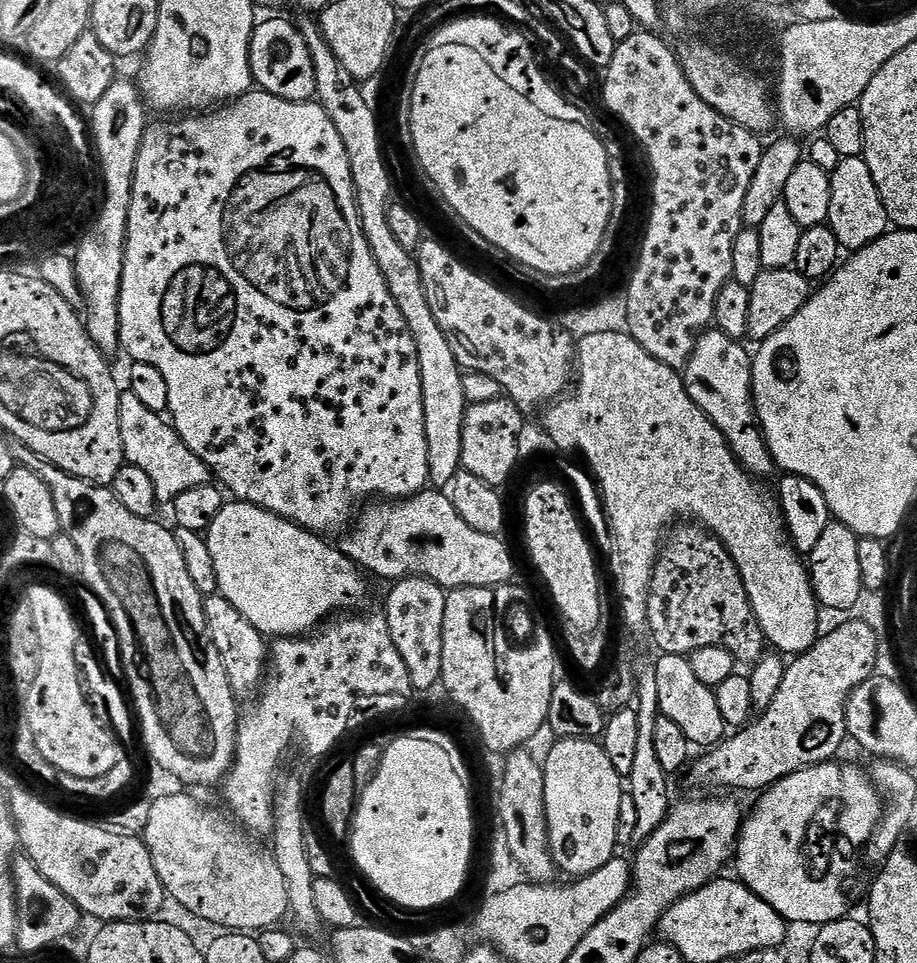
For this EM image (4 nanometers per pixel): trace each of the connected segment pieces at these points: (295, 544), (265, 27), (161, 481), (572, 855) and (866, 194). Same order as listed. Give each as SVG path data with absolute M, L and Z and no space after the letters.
M243 502L225 503L223 510L218 514L218 518L214 518L214 522L208 528L206 539L208 541L208 549L210 550L210 558L214 558L214 574L218 574L219 595L224 596L226 602L230 602L230 606L234 606L234 610L238 610L238 614L242 614L242 618L246 618L246 622L250 622L250 626L254 626L268 638L295 638L315 633L329 617L336 614L331 614L331 612L336 612L339 608L348 608L344 610L359 609L356 607L363 602L364 595L368 592L367 586L364 585L365 573L345 552L341 552L335 543L327 544L324 541L327 539L323 535L308 532L305 528L299 528L296 524L291 524L289 520L284 520L278 514L267 512L253 504L245 504Z
M261 19L252 34L252 74L259 91L269 92L290 102L306 102L316 94L314 58L303 31L288 20Z
M130 390L121 391L118 422L122 430L122 446L127 463L138 466L154 482L154 494L161 505L171 505L178 494L186 494L186 490L194 490L198 486L209 483L210 473L206 462L182 442L182 438L171 423L161 413L146 410L142 401Z
M563 738L555 741L556 745L548 752L548 760L543 761L544 766L544 801L548 807L548 834L552 841L552 851L554 859L558 865L559 871L569 872L569 877L579 878L589 876L594 870L598 870L602 866L609 864L617 855L616 844L620 840L620 811L626 803L626 784L622 779L616 764L608 756L608 751L604 748L603 743L596 740L566 740Z
M845 156L840 165L830 173L830 214L827 227L838 238L841 249L849 253L867 249L870 242L889 231L890 221L886 206L874 186L874 177L870 175L870 166L866 166L863 156Z

